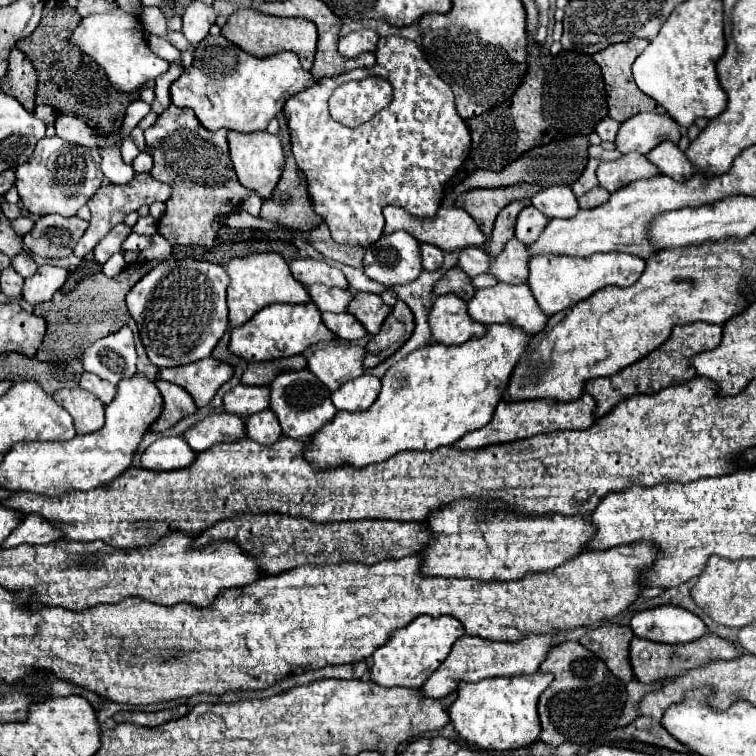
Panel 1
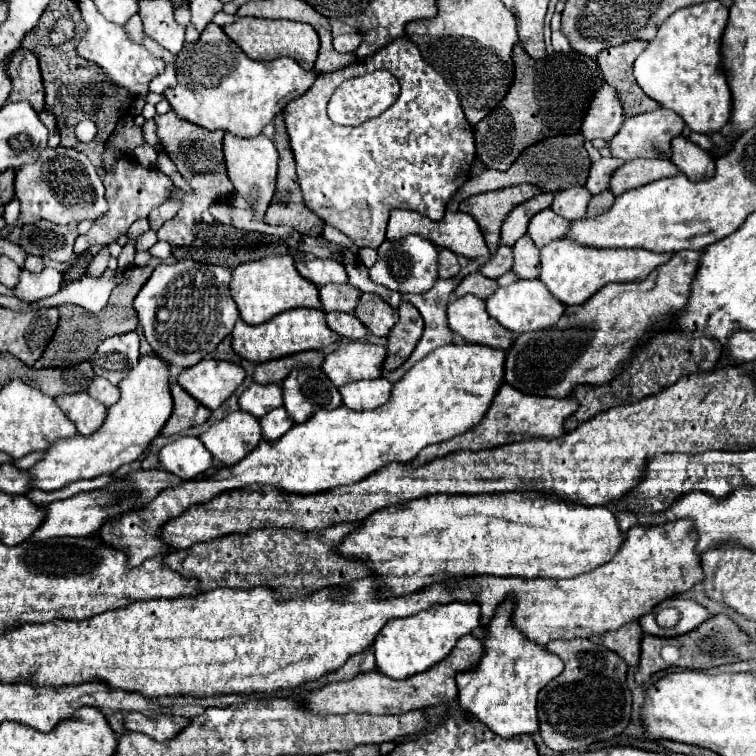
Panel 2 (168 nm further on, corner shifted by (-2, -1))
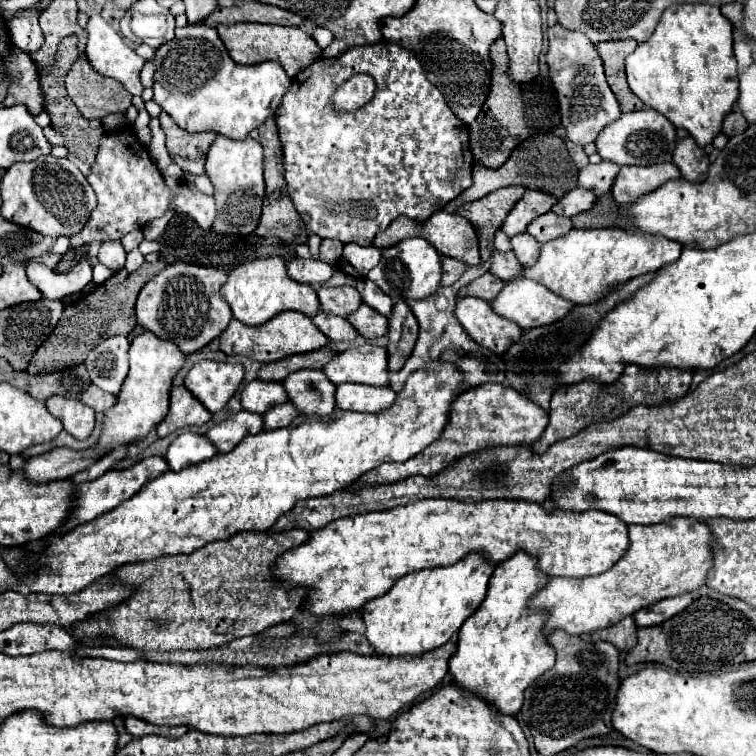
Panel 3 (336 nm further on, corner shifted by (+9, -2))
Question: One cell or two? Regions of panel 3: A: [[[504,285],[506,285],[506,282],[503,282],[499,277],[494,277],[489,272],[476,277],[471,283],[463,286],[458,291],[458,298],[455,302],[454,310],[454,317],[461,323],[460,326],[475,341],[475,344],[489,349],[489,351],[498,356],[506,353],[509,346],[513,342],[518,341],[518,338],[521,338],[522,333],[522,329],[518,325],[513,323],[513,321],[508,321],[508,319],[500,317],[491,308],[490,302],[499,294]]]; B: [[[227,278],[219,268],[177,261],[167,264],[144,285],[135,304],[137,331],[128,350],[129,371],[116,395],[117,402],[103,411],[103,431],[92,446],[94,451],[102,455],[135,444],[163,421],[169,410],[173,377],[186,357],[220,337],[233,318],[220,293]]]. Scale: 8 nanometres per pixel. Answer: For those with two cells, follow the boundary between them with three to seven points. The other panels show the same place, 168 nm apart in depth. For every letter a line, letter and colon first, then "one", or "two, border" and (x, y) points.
A: two, border (457, 299), (462, 296), (471, 295), (489, 302)
B: two, border (137, 329), (149, 330), (162, 339), (171, 340), (186, 356)

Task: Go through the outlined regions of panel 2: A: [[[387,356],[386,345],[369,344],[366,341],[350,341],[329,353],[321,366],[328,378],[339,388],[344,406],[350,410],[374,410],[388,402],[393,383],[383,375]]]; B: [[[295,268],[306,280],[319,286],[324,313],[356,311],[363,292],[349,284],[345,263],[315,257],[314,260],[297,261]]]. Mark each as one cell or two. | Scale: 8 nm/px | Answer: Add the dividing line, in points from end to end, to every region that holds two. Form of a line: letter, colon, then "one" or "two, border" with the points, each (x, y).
A: two, border (383, 376), (349, 381), (339, 389)
B: two, border (347, 282), (328, 282), (319, 287)

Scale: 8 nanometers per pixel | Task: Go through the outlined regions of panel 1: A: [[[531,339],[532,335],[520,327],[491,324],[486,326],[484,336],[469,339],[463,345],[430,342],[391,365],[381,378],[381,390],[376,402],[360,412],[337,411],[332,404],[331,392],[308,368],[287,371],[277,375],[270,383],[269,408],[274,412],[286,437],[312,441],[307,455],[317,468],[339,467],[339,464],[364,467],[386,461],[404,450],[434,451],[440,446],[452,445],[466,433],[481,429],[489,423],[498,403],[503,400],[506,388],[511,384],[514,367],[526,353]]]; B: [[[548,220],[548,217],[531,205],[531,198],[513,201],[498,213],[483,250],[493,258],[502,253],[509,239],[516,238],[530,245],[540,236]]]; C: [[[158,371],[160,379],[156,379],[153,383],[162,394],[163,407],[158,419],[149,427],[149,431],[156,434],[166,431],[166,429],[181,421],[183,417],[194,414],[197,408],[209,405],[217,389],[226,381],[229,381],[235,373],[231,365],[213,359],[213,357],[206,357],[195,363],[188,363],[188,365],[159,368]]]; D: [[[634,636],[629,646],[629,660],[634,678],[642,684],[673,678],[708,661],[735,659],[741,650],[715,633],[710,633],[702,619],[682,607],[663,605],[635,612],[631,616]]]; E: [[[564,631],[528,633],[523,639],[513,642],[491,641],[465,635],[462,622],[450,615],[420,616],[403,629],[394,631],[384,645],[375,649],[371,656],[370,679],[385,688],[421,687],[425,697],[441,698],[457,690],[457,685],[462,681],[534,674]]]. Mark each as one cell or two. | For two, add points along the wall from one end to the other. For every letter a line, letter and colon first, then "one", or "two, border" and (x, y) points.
A: two, border (337, 411), (334, 417), (310, 438)
B: two, border (530, 204), (525, 206), (515, 218), (514, 237)
C: two, border (160, 379), (179, 384), (189, 394), (196, 408)
D: two, border (709, 632), (696, 640), (675, 644), (655, 642), (639, 636), (635, 637)
E: two, border (464, 635), (451, 646), (445, 658), (421, 686)

